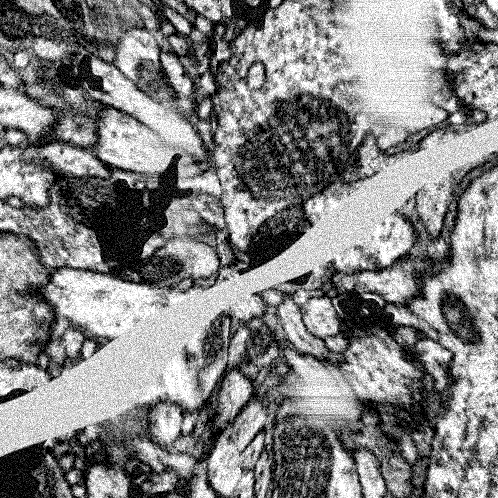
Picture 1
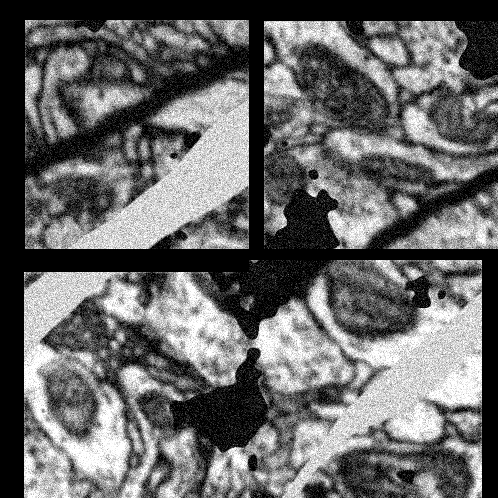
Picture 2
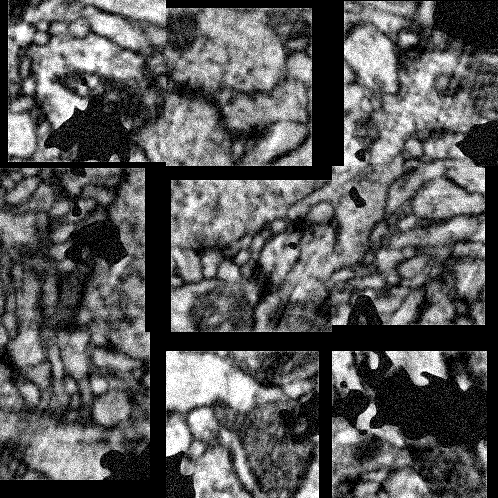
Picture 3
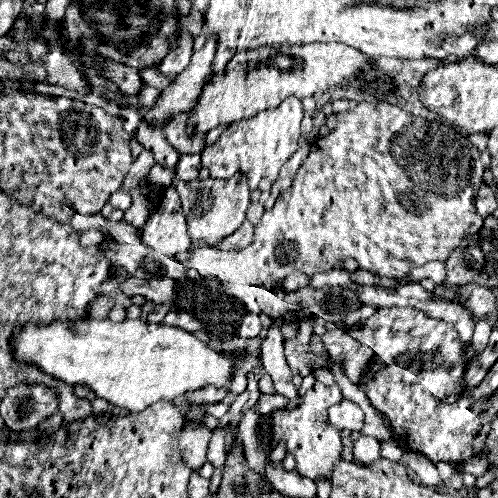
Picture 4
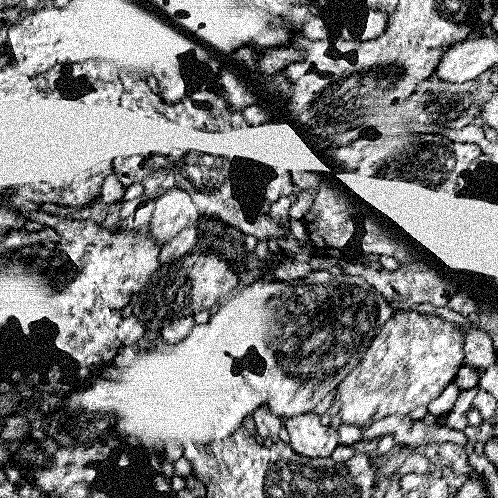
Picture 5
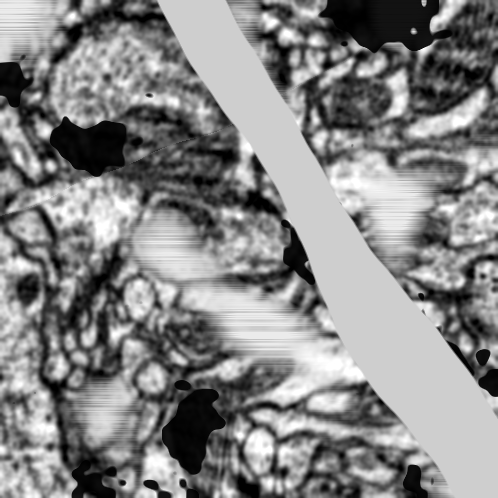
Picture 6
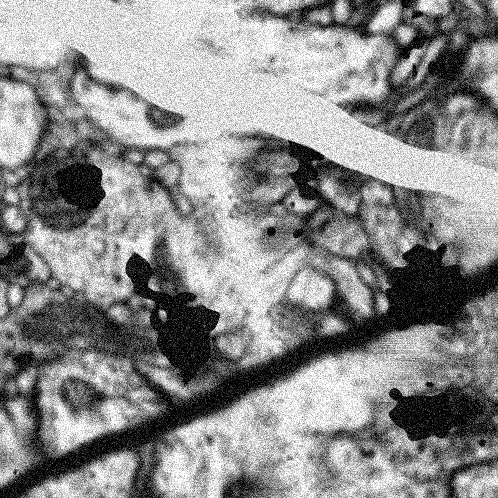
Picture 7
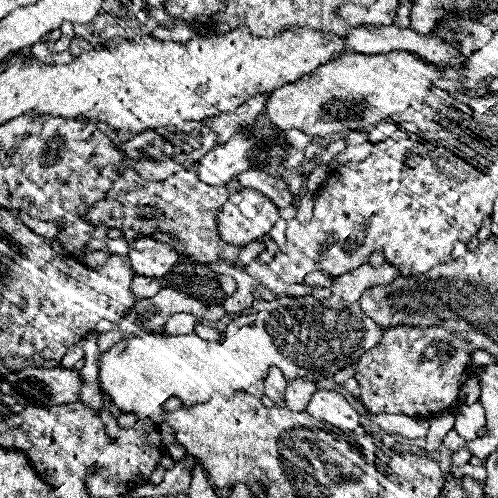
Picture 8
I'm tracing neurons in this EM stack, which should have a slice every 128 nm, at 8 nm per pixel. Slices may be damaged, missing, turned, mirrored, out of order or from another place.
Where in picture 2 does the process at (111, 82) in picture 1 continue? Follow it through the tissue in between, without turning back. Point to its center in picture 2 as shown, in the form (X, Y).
(276, 80)

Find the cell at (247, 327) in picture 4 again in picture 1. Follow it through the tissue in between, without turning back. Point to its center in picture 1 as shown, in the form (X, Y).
(372, 484)

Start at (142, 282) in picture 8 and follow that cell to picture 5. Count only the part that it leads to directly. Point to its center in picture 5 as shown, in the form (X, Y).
(184, 242)

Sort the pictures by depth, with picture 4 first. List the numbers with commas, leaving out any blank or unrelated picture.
4, 7, 8, 5, 2, 3, 6, 1

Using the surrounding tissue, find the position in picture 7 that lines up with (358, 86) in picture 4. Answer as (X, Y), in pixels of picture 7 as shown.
(112, 124)

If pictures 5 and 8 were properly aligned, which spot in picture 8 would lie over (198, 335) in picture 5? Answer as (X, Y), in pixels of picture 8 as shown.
(185, 342)

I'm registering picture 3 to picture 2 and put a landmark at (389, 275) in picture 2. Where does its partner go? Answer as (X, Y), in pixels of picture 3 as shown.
(195, 356)

